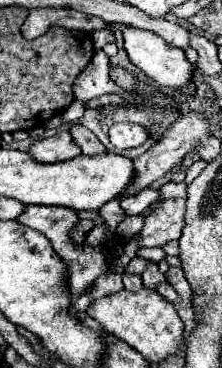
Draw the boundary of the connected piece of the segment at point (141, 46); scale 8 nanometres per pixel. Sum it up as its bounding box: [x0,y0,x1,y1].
[124,26,196,90]

